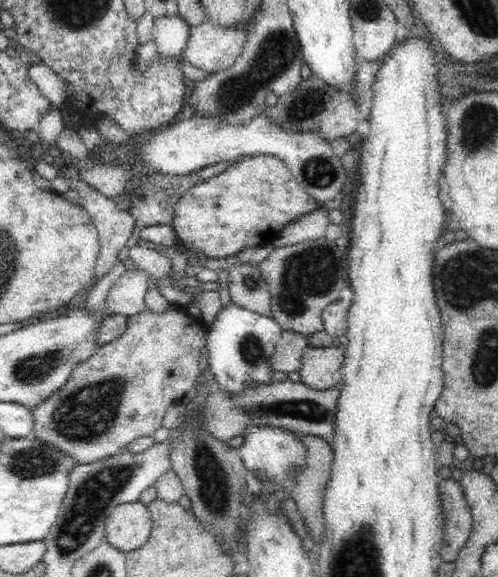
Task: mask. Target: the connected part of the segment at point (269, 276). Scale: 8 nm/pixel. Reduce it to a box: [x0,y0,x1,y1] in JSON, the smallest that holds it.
[257,235,348,337]

